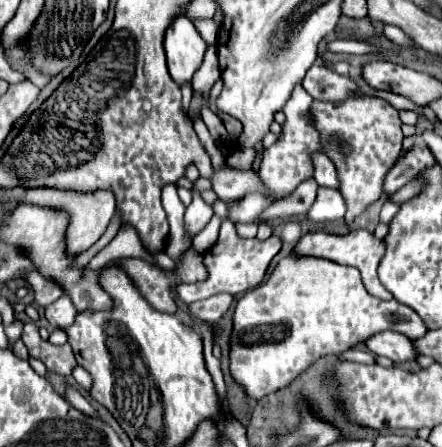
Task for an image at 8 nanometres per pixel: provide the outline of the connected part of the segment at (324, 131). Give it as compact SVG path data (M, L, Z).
M360 95L350 97L348 101L340 101L340 105L328 105L324 101L312 103L312 121L316 125L316 131L322 137L332 137L332 133L340 133L348 145L352 145L352 153L344 157L336 145L328 145L324 153L332 159L338 171L340 179L340 193L346 203L346 223L352 223L364 209L378 201L382 195L382 179L388 173L388 169L394 165L402 151L402 121L398 117L398 111L388 105L384 99Z

